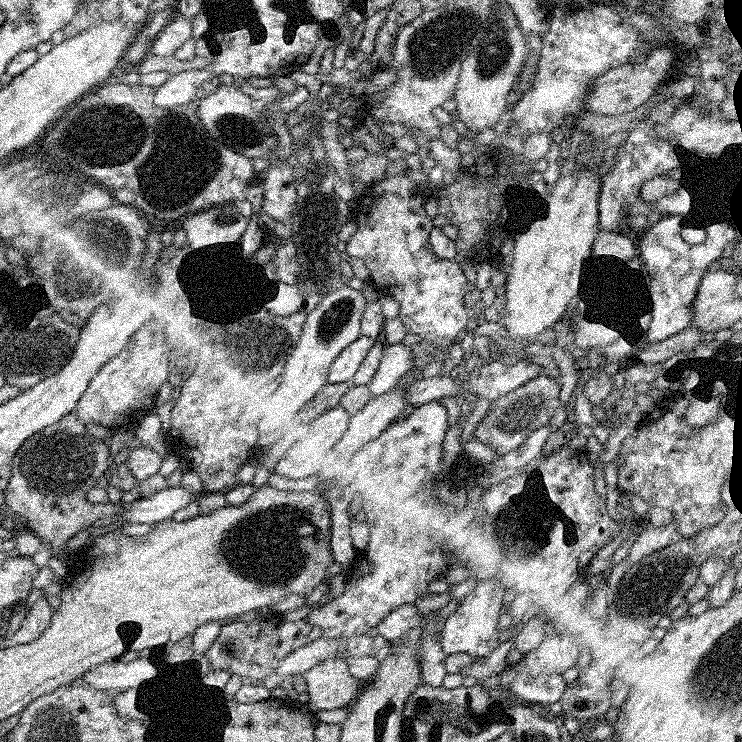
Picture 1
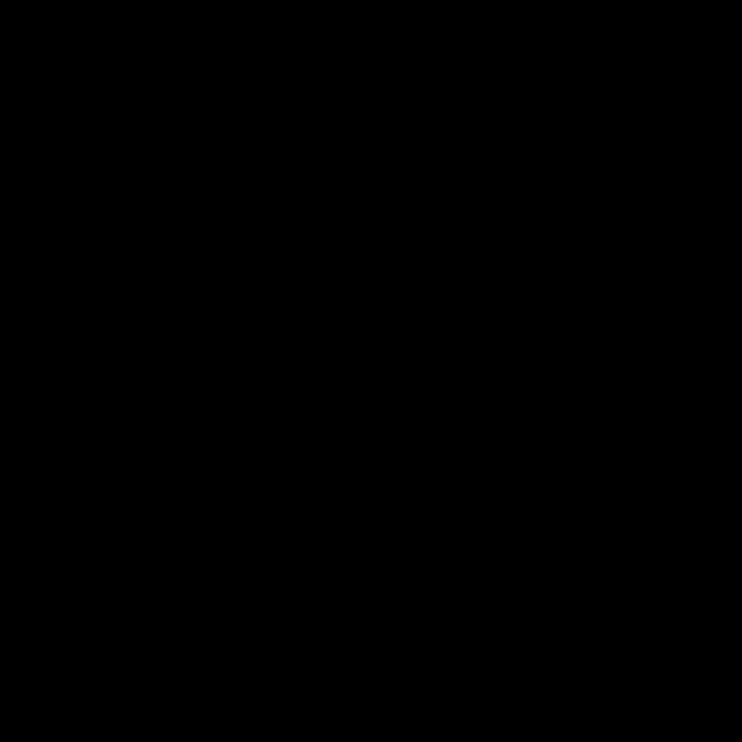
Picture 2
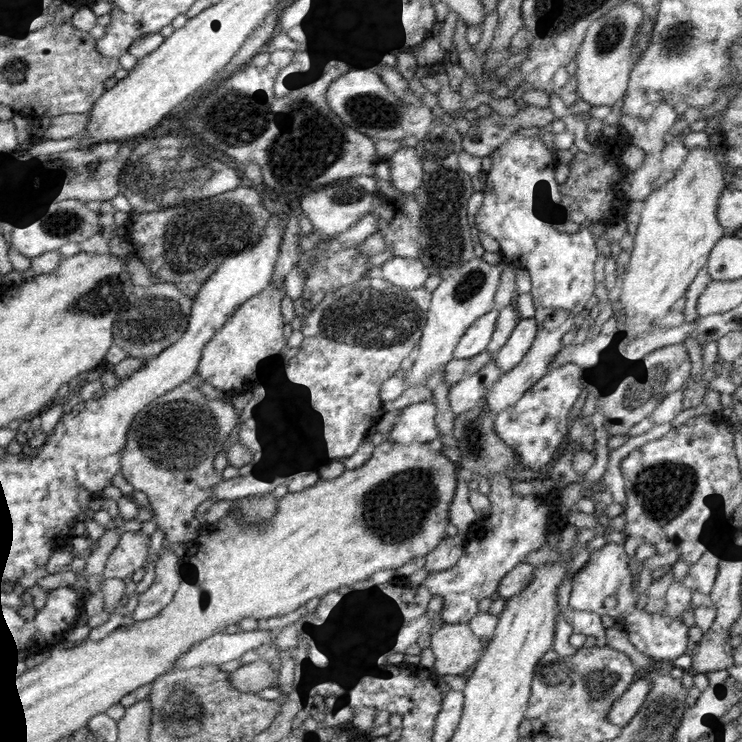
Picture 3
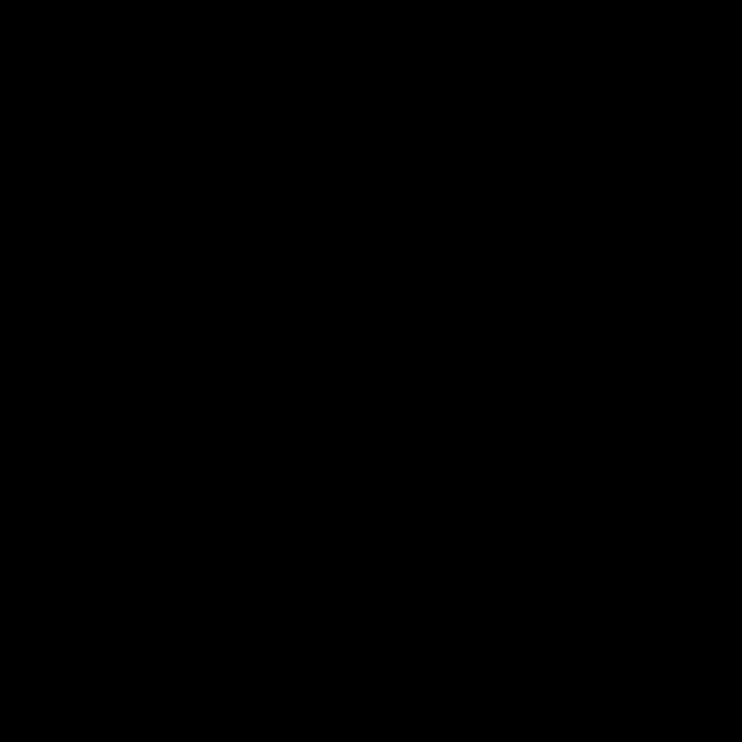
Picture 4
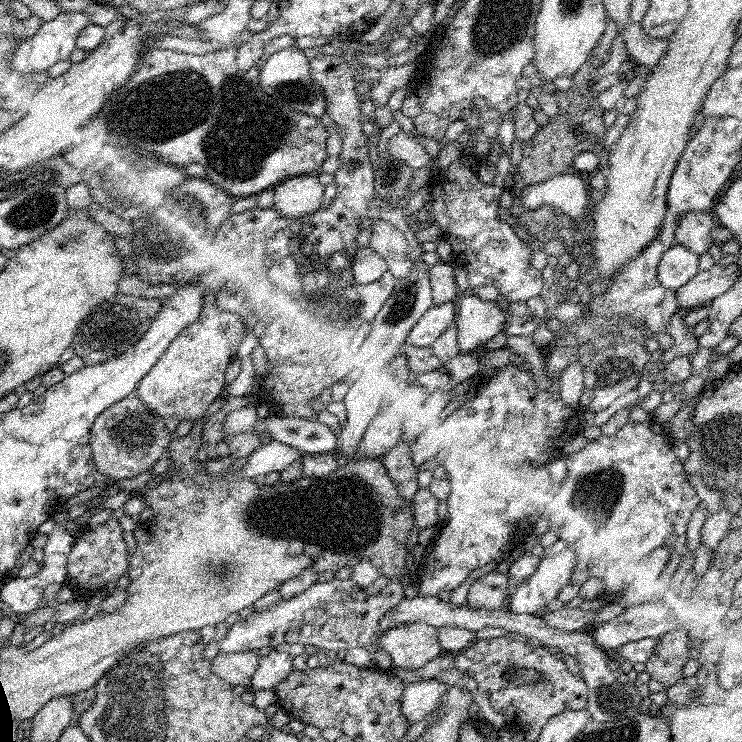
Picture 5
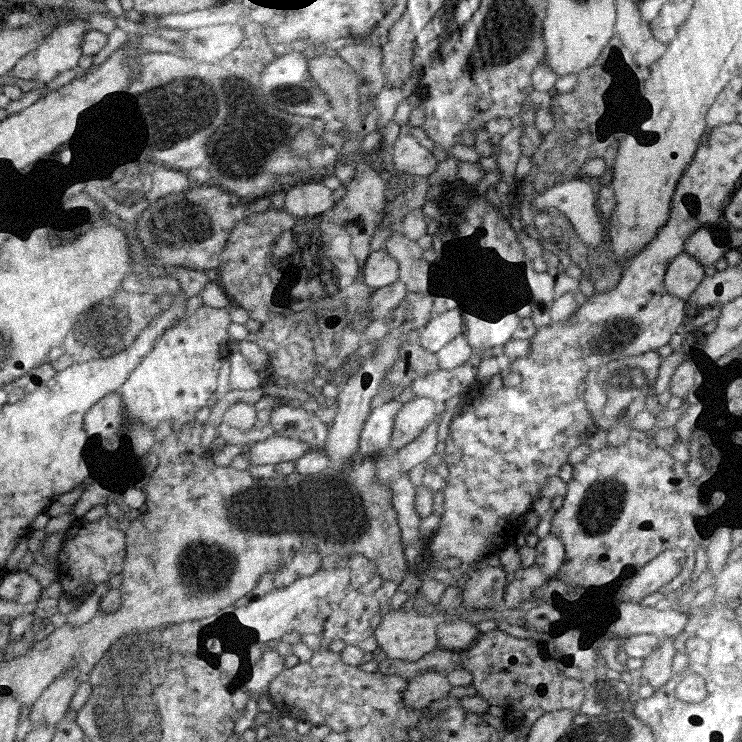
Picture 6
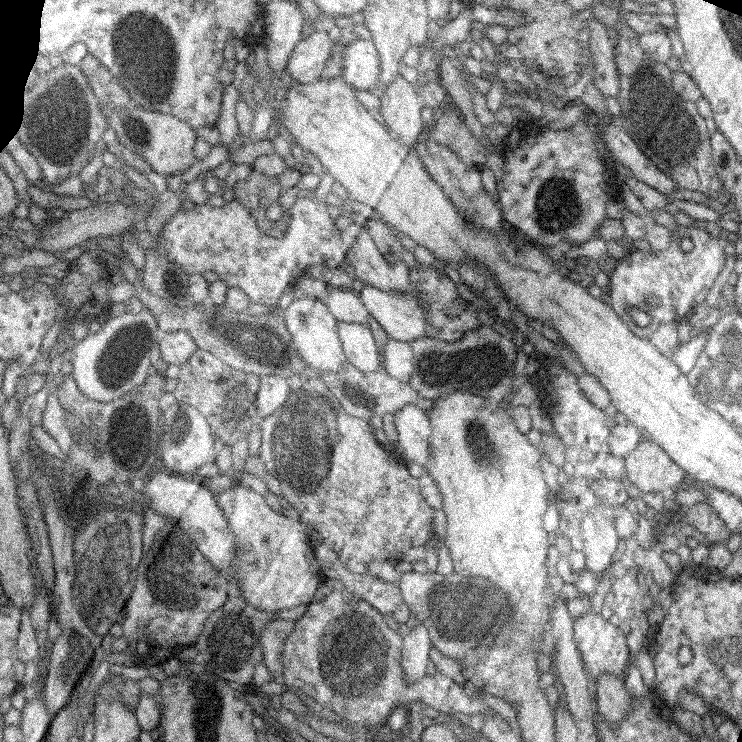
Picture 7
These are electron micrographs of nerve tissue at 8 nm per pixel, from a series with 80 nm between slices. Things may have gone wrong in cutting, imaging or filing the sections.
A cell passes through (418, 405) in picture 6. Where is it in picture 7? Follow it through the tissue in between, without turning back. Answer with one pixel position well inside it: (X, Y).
(399, 357)

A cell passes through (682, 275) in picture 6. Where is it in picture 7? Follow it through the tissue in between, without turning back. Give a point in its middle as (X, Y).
(362, 65)

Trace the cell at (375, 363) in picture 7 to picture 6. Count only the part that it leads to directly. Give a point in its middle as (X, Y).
(440, 331)

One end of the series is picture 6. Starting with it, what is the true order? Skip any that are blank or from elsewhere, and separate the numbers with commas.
6, 5, 1, 3, 7

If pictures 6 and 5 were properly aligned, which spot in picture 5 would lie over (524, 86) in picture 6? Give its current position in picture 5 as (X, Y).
(517, 81)

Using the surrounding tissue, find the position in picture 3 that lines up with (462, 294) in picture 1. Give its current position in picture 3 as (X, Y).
(591, 263)

